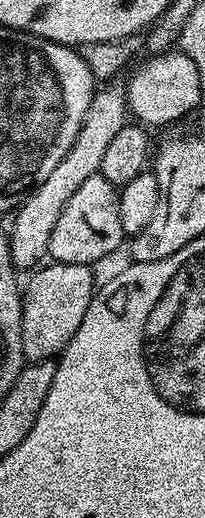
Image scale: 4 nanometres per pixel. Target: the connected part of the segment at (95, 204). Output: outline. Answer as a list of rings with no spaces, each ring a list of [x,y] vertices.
[[[100,173],[88,177],[80,185],[64,205],[59,221],[52,230],[47,249],[53,262],[68,265],[98,265],[101,259],[108,258],[122,242],[124,243],[118,192],[119,188],[111,185]]]

